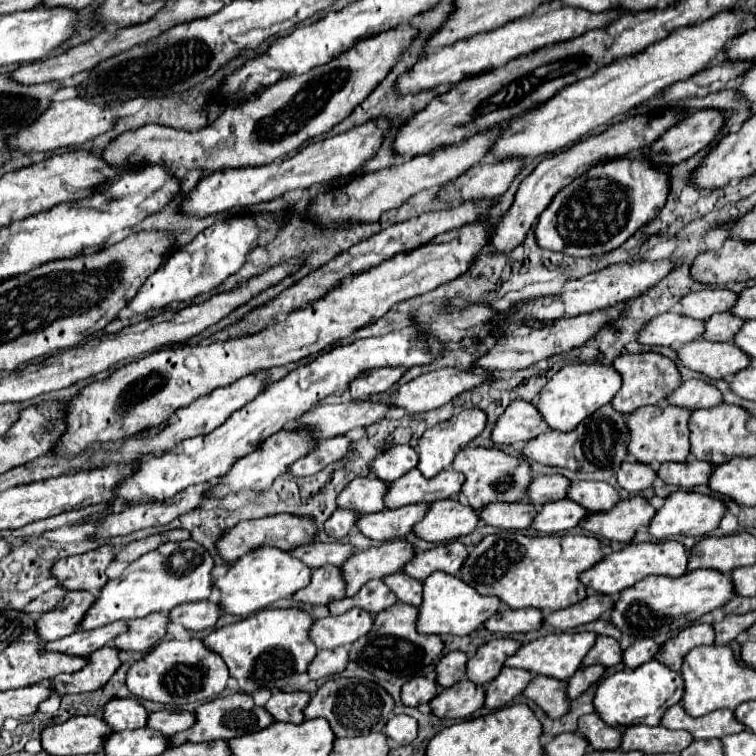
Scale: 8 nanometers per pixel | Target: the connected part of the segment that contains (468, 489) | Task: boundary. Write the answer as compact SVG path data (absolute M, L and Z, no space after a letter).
M464 447L454 457L454 469L458 473L464 473L466 481L462 485L462 495L468 499L468 505L478 511L488 503L494 501L516 501L524 499L530 477L530 463L522 457L510 457L502 453L500 449L484 449L484 447Z

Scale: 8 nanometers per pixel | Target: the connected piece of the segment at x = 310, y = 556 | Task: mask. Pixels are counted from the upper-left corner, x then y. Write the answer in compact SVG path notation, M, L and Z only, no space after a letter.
M312 541L306 545L300 545L292 551L288 551L292 557L300 559L304 565L308 565L310 569L318 569L322 565L336 565L340 567L348 555L352 555L354 547L350 545L342 545L338 541L332 543L320 543L320 541Z

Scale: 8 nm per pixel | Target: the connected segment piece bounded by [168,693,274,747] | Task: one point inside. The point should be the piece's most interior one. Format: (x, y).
(226, 717)

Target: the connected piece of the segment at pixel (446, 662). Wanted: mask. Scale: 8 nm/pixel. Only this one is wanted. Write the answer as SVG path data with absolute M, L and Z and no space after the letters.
M452 651L452 653L444 655L436 665L436 685L440 689L446 689L446 687L458 683L460 679L464 679L466 661L468 661L468 657L462 651Z

